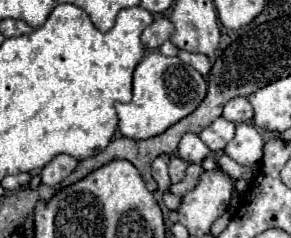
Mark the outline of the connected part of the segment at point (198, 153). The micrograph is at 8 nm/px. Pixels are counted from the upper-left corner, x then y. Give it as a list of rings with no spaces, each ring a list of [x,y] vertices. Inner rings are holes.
[[[184,134],[178,146],[178,156],[190,164],[200,164],[208,156],[208,146],[196,134]]]

